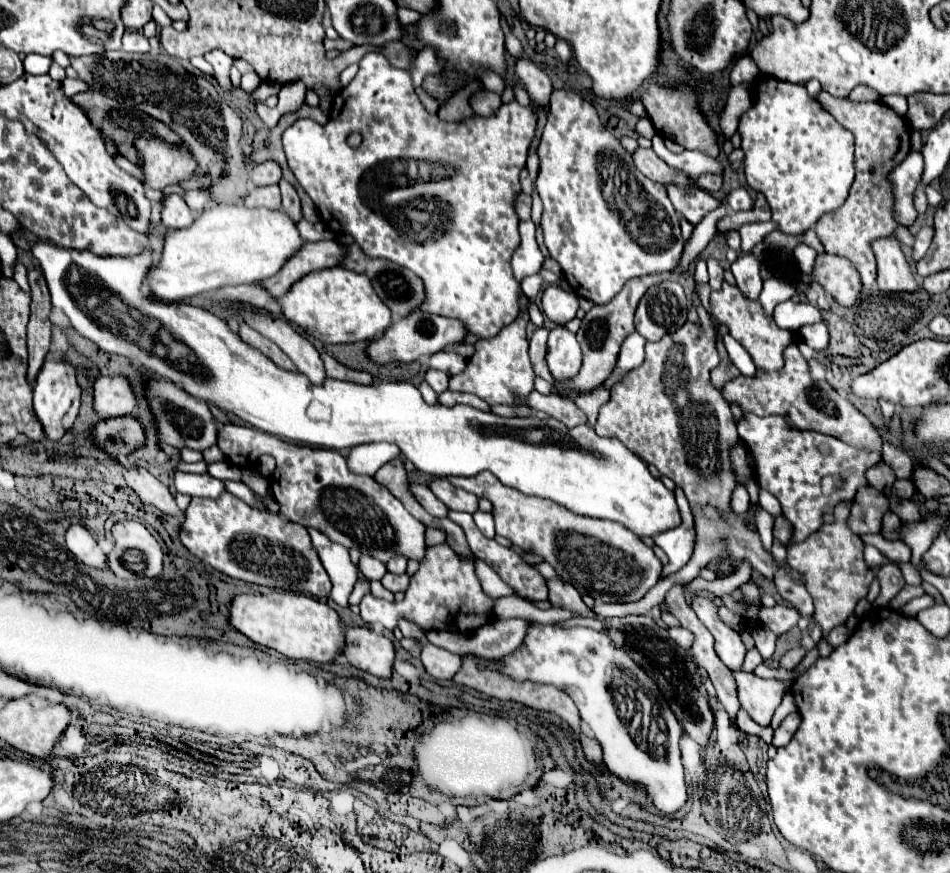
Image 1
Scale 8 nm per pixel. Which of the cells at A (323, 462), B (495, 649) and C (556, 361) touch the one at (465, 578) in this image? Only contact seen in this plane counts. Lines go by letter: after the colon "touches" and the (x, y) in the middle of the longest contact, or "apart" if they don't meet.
A: touches (423, 555)
B: touches (459, 631)
C: apart

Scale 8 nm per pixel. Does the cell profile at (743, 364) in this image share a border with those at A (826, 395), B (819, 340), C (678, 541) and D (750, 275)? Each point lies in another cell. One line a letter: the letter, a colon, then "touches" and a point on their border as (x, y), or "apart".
A: touches (749, 376)
B: apart
C: apart
D: apart

